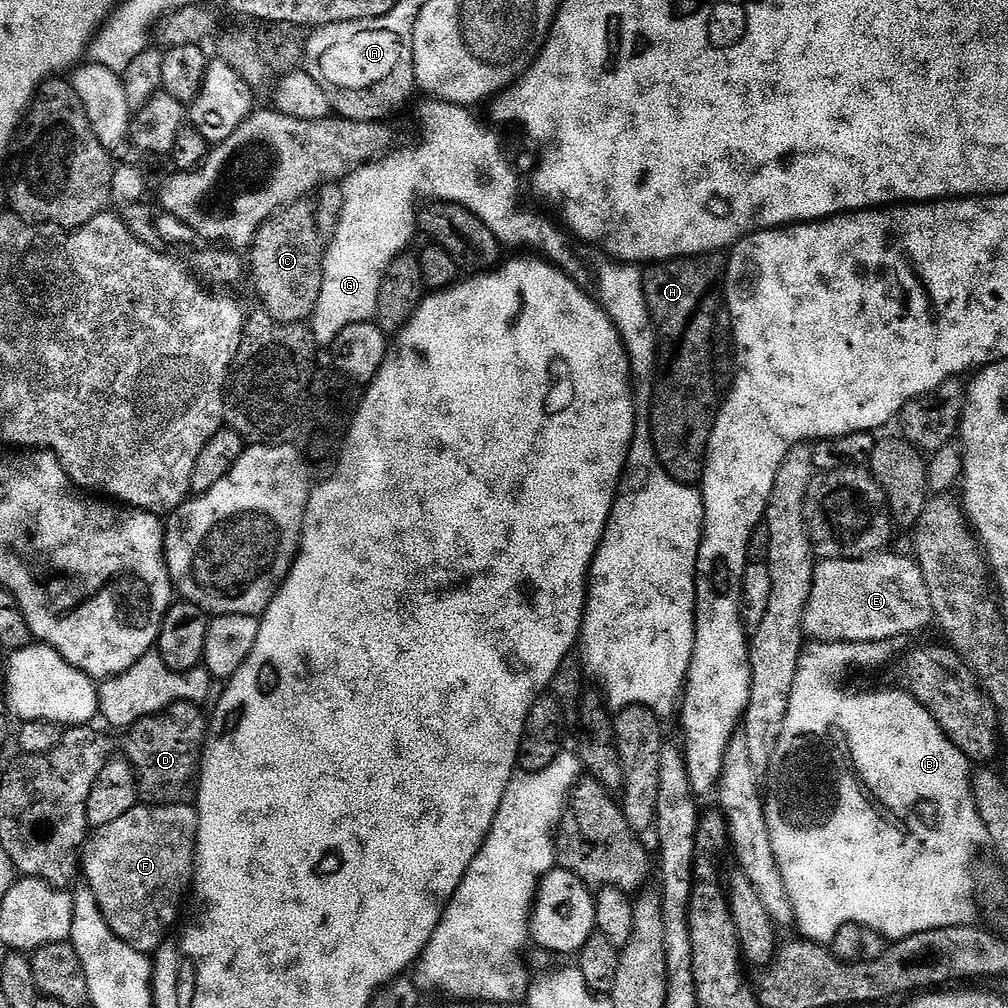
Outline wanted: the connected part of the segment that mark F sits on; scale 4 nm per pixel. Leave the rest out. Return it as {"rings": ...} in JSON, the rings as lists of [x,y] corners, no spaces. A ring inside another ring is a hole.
{"rings":[[[164,804],[161,808],[143,808],[137,806],[132,808],[126,814],[122,814],[122,818],[118,818],[114,822],[110,822],[106,827],[99,829],[95,833],[96,837],[87,841],[86,847],[83,849],[84,856],[84,876],[88,879],[88,884],[92,887],[91,895],[100,903],[100,909],[115,937],[119,938],[127,947],[135,948],[137,952],[152,954],[161,947],[164,935],[168,932],[168,927],[176,920],[176,907],[180,904],[180,895],[184,892],[184,883],[189,883],[190,877],[194,872],[194,841],[196,838],[196,809],[184,804]]]}

